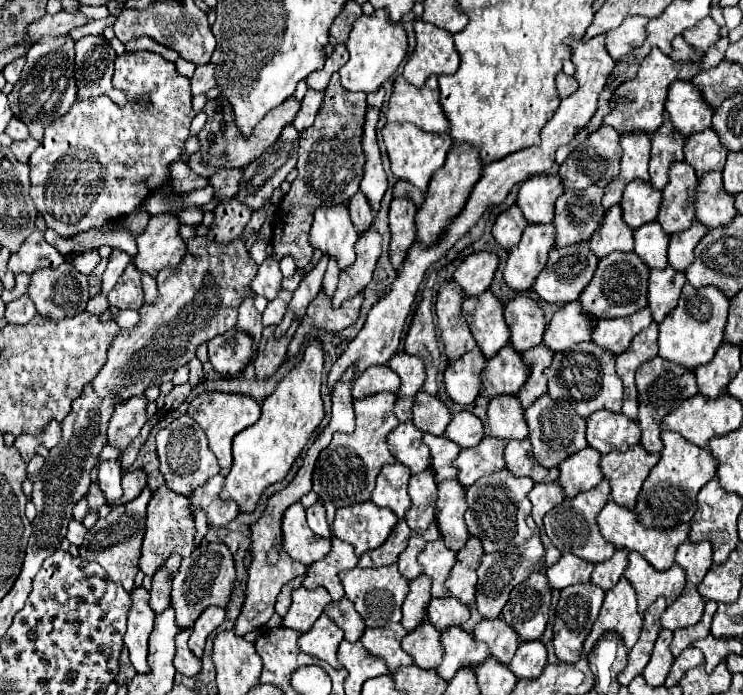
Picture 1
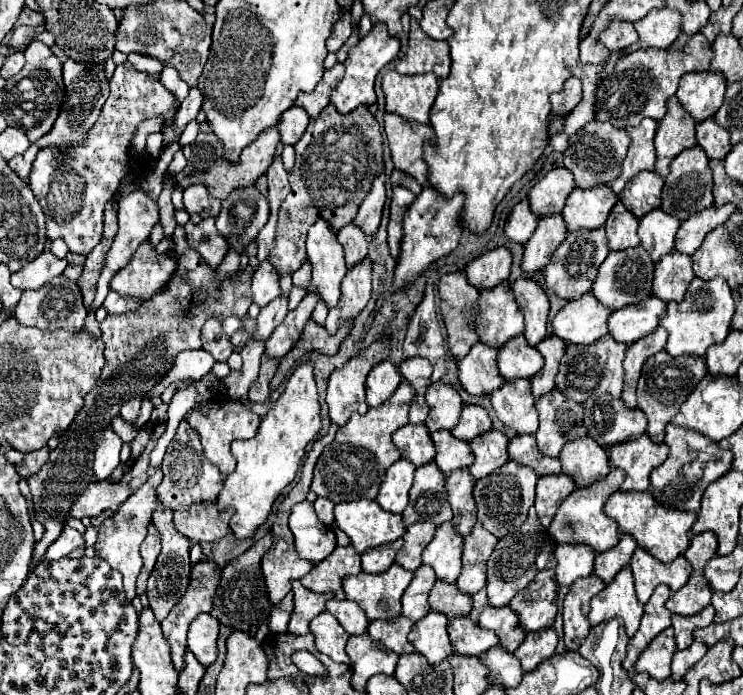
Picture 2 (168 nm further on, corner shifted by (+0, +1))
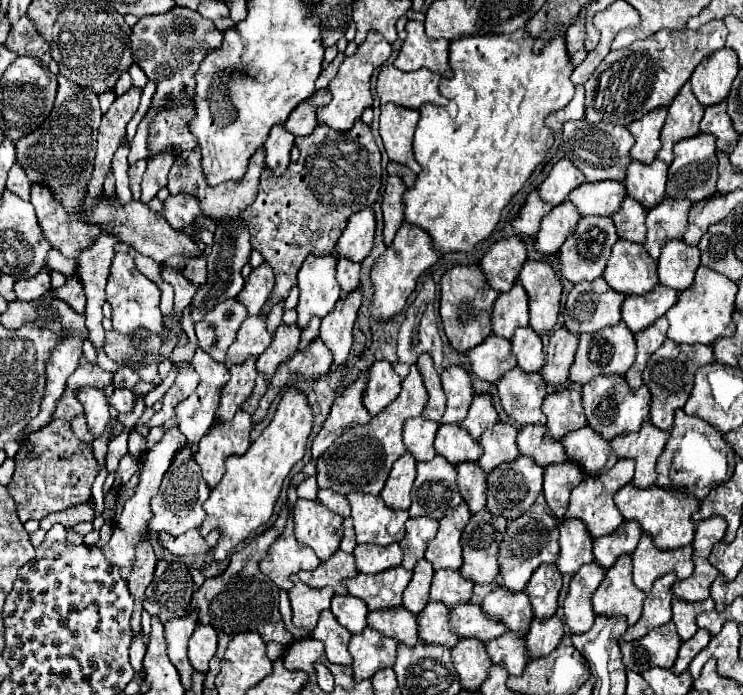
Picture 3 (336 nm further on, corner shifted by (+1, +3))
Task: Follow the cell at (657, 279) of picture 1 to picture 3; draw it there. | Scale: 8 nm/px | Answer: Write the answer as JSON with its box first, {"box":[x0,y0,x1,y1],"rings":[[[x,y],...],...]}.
{"box":[658,240,700,292],"rings":[[[672,240],[662,248],[662,254],[658,258],[658,280],[662,286],[682,292],[692,286],[694,272],[698,266],[700,266],[700,250],[696,246],[688,246],[684,240]]]}

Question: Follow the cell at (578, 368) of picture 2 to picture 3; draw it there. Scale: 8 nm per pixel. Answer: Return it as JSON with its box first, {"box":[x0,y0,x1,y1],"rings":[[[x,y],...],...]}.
{"box":[568,322,636,386],"rings":[[[622,322],[616,324],[614,328],[604,328],[600,332],[582,334],[574,364],[570,366],[570,372],[568,372],[568,380],[572,386],[584,386],[596,376],[612,376],[612,374],[624,376],[626,370],[634,364],[634,356],[636,356],[634,336]]]}

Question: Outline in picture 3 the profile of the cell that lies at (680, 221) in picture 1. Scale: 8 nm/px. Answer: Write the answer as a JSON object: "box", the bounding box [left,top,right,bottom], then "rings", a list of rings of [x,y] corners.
{"box":[666,134,716,204],"rings":[[[700,134],[690,140],[680,140],[674,146],[674,162],[670,164],[668,170],[668,184],[666,184],[666,196],[680,198],[680,200],[690,200],[692,204],[706,200],[716,194],[716,146],[714,146],[714,136],[710,134]]]}

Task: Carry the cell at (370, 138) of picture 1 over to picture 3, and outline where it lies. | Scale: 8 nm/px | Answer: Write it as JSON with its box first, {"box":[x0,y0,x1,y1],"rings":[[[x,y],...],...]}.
{"box":[334,206,376,262],"rings":[[[368,206],[360,212],[356,212],[354,216],[350,216],[346,230],[342,232],[338,244],[336,244],[336,252],[334,256],[340,258],[348,258],[354,262],[362,262],[372,246],[374,246],[374,230],[376,230],[376,222],[374,222],[374,208]]]}

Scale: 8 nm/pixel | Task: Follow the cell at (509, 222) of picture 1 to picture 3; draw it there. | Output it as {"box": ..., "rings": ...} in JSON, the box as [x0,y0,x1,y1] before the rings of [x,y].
{"box":[512,192,552,236],"rings":[[[532,192],[532,194],[526,198],[520,214],[518,214],[516,220],[512,222],[512,228],[514,228],[518,234],[522,234],[522,236],[534,236],[534,234],[538,232],[538,228],[540,228],[542,216],[548,214],[550,210],[552,210],[552,206],[546,204],[546,202],[542,202],[540,196],[538,196],[538,192]]]}

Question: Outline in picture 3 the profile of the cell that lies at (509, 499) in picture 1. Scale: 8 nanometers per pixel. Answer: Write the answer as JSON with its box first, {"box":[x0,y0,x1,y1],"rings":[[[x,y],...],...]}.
{"box":[486,456,542,522],"rings":[[[518,456],[516,460],[494,468],[486,478],[486,510],[496,516],[504,516],[508,522],[522,516],[542,492],[542,468],[534,464],[528,456]]]}

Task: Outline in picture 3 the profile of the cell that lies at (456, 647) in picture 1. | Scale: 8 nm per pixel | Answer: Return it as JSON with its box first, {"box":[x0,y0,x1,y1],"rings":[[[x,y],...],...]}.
{"box":[450,604,506,644],"rings":[[[476,604],[454,606],[450,610],[450,630],[460,638],[478,638],[484,644],[506,632],[502,624],[486,620],[486,614]]]}

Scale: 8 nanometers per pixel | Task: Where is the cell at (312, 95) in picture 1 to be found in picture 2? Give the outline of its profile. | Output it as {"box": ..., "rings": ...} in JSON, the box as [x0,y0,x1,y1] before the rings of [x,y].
{"box":[277,108,309,144],"rings":[[[289,108],[281,114],[281,120],[277,124],[277,130],[281,134],[281,144],[295,144],[303,134],[309,124],[309,116],[301,108]]]}

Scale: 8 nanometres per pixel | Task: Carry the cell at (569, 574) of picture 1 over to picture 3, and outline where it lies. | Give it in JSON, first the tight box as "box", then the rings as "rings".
{"box":[556,520,594,574],"rings":[[[580,520],[560,524],[560,558],[556,562],[562,574],[576,574],[584,564],[594,562],[592,538]]]}

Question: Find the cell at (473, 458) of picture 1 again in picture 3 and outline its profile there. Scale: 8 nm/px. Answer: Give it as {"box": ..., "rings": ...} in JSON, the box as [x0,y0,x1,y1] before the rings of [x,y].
{"box":[478,422,518,472],"rings":[[[498,422],[494,428],[486,430],[478,440],[478,444],[484,450],[484,454],[478,460],[478,466],[484,472],[490,472],[496,466],[514,460],[518,456],[516,434],[518,434],[518,430],[506,422]]]}

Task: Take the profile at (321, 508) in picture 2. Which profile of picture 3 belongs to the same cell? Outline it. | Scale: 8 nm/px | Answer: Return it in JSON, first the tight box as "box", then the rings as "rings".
{"box":[318,490,350,518],"rings":[[[320,490],[320,492],[318,492],[318,502],[320,502],[322,506],[326,506],[328,510],[332,510],[334,514],[342,516],[342,518],[348,518],[348,516],[350,516],[348,500],[346,500],[346,496],[342,496],[342,494],[338,494],[338,492]]]}

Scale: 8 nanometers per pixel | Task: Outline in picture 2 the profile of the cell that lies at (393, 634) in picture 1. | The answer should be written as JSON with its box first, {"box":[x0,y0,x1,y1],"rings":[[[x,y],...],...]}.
{"box":[369,614,415,654],"rings":[[[399,614],[393,620],[373,620],[369,622],[369,636],[379,642],[383,648],[397,652],[397,654],[411,654],[415,648],[411,646],[411,642],[407,640],[407,634],[411,630],[411,620],[405,618],[403,614]]]}

